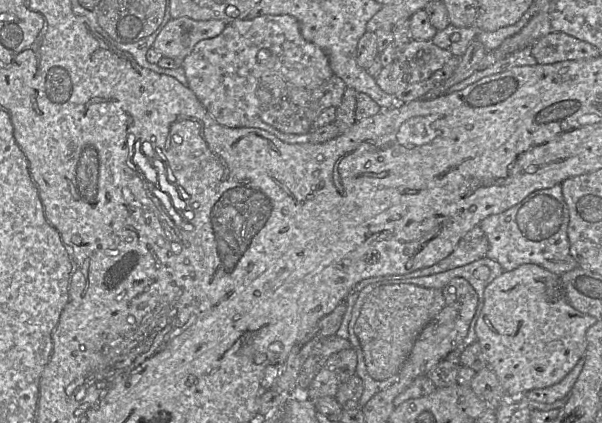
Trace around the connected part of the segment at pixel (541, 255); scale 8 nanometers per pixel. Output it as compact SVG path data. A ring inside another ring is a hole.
M557 184L548 189L534 191L508 210L486 217L479 226L489 242L486 257L498 262L505 272L531 263L560 276L578 267L570 254L568 223L568 207L561 184Z

